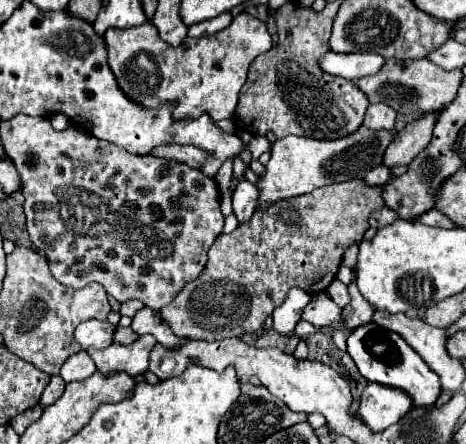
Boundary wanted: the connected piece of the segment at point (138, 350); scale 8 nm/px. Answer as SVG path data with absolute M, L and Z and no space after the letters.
M146 334L146 336L140 336L130 346L112 344L104 350L88 348L86 352L94 360L98 372L104 376L110 376L116 372L126 372L128 376L138 376L138 374L148 370L150 350L154 344L156 344L156 338Z

